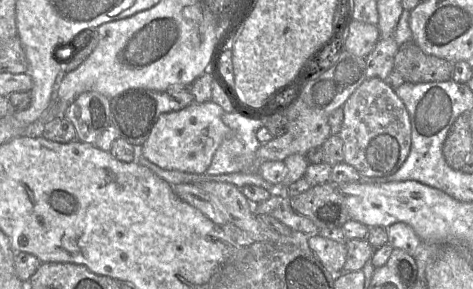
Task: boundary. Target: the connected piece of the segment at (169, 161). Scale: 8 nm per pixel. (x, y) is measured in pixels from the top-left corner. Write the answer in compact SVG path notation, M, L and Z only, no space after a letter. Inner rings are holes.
M212 101L192 103L181 110L163 113L140 147L140 153L162 169L203 174L221 143L231 136L231 129L222 121L224 113L222 107Z

